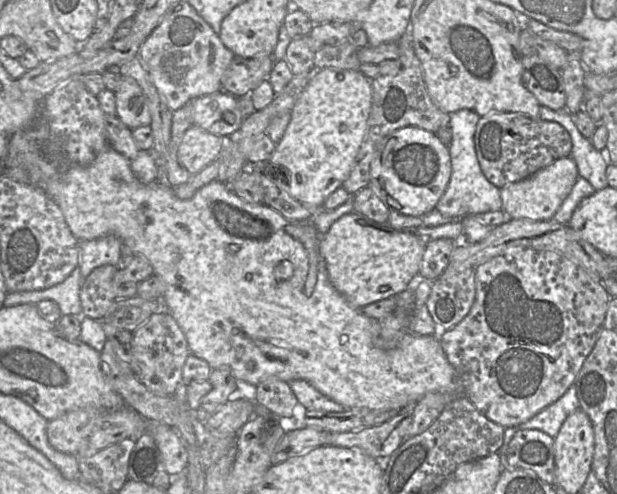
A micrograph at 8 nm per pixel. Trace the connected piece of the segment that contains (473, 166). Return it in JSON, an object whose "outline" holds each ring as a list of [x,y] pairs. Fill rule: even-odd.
{"outline":[[[461,109],[450,114],[449,128],[452,140],[449,144],[451,176],[447,188],[439,199],[436,210],[448,219],[462,219],[467,215],[496,212],[502,210],[500,189],[490,183],[481,171],[474,135],[481,117],[469,109]]]}

